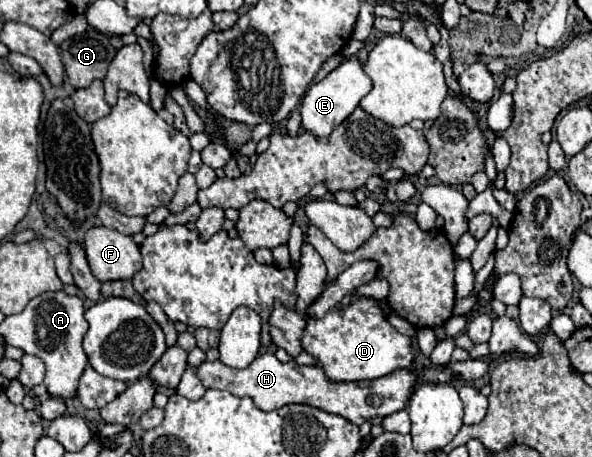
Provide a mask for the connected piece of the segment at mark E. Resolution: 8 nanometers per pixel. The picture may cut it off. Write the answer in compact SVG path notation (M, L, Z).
M344 59L332 73L328 73L322 81L308 87L308 91L302 97L302 129L316 135L316 137L328 137L334 127L338 127L360 103L364 95L372 89L372 81L368 75L364 75L362 63L356 59Z

